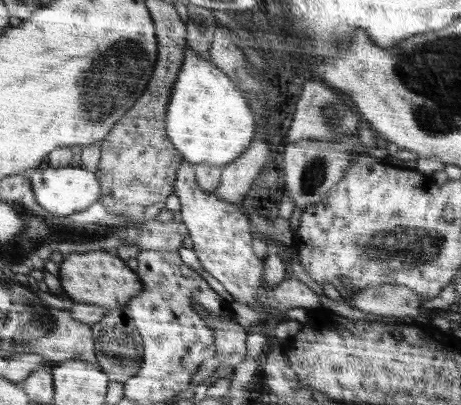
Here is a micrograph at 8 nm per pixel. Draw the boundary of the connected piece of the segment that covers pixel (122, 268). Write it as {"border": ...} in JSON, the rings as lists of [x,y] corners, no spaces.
{"border":[[[116,252],[71,253],[65,256],[60,268],[63,270],[59,274],[63,278],[61,285],[69,298],[79,303],[89,302],[109,310],[127,308],[132,300],[145,290],[140,273],[129,268],[127,261],[120,258]]]}

